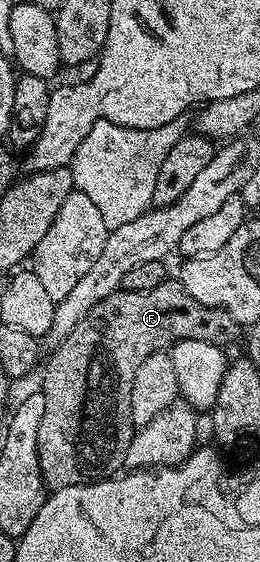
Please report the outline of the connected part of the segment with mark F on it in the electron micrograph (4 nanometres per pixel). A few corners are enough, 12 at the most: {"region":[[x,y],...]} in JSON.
{"region":[[167,281],[114,291],[53,348],[40,390],[51,492],[117,476],[132,377],[240,324]]}

